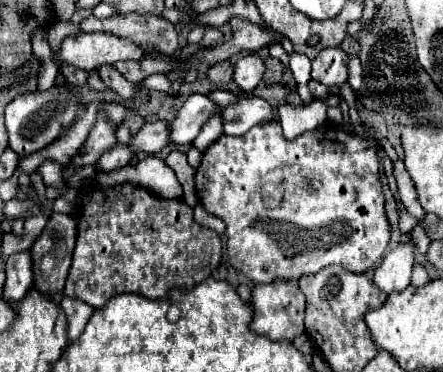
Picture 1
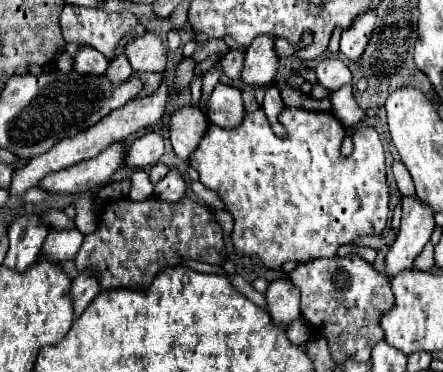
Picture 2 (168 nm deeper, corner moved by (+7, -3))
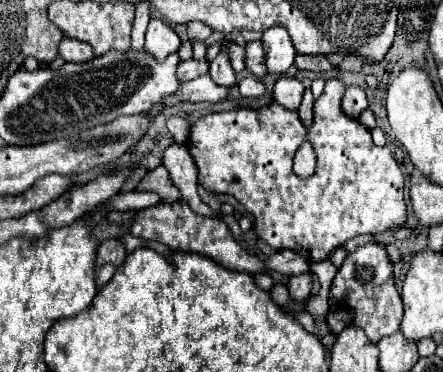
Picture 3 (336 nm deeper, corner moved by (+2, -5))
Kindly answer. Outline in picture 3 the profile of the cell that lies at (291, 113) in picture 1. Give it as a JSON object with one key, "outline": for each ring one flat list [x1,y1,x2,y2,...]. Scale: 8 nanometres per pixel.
{"outline":[[247,76,237,86,239,86,241,96,245,96,245,98,255,98,255,96,265,94,265,84,261,84,257,76]]}

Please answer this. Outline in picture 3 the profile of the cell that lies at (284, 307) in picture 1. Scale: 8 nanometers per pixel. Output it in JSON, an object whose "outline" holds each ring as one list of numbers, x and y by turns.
{"outline":[[307,272,307,274,299,274,299,276,291,276,289,280,289,294,295,302,303,302,309,294,311,294,311,286,313,286,313,274]]}

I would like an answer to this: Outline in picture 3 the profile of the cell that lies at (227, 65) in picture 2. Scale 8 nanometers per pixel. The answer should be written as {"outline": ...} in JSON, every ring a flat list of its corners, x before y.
{"outline":[[253,40,253,42,247,42,245,46,247,50,247,70,259,78,267,76,265,72,265,52,261,48,261,40]]}

